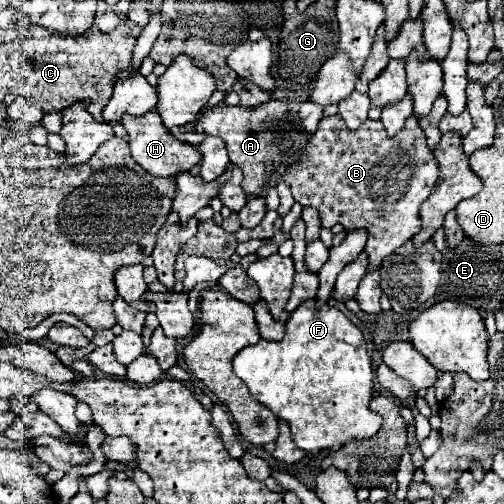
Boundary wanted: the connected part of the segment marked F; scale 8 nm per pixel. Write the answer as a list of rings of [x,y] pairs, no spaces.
[[[316,300],[302,302],[290,314],[284,338],[280,342],[260,340],[258,344],[244,348],[234,356],[232,368],[234,374],[248,386],[254,400],[270,408],[276,418],[288,422],[294,444],[304,452],[318,452],[324,448],[344,446],[352,440],[366,440],[372,438],[382,426],[382,416],[368,408],[374,372],[362,332],[340,310],[328,304],[318,310]]]

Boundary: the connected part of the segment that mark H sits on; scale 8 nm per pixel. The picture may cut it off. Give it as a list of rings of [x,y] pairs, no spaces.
[[[148,112],[142,118],[134,118],[134,116],[122,116],[122,126],[128,130],[128,144],[132,150],[132,158],[136,160],[136,164],[140,164],[146,172],[154,174],[154,176],[162,176],[162,178],[172,178],[178,172],[188,172],[190,168],[194,168],[202,156],[200,152],[192,146],[192,144],[182,144],[178,142],[162,124],[158,112]]]

